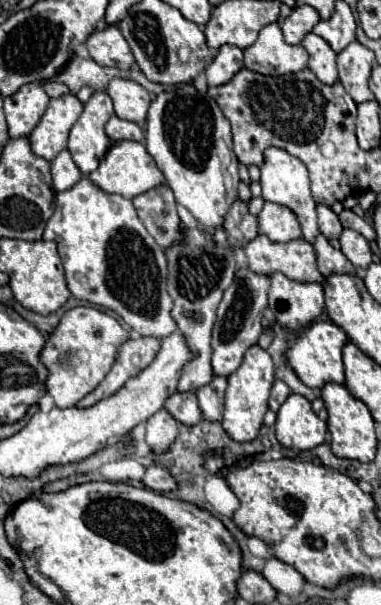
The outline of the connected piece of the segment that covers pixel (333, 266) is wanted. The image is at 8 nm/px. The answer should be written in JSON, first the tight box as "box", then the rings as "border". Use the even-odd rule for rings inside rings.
{"box":[314,234,356,276],"border":[[[322,234],[316,236],[314,250],[316,250],[316,264],[322,276],[328,276],[334,272],[350,272],[350,274],[356,272],[354,266],[348,262],[348,258],[340,250],[334,250]]]}

